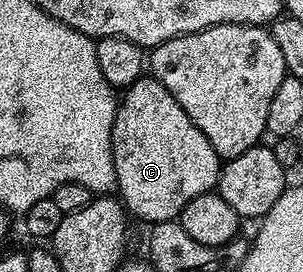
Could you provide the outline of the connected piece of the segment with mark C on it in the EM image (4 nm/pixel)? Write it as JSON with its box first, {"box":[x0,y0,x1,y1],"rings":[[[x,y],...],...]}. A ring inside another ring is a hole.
{"box":[111,75,221,223],"rings":[[[150,75],[140,77],[137,83],[133,83],[122,94],[115,111],[115,122],[113,123],[111,142],[113,143],[113,163],[117,171],[117,179],[115,180],[117,193],[128,214],[130,214],[132,218],[140,217],[141,220],[147,221],[146,223],[174,221],[185,207],[185,203],[189,203],[189,199],[197,199],[197,195],[210,193],[218,186],[221,158],[217,155],[217,151],[213,151],[209,139],[205,139],[205,135],[201,135],[201,131],[195,126],[193,119],[189,119],[189,115],[185,115],[185,111],[181,111],[181,103],[177,103],[177,99],[173,99],[173,95],[169,95],[169,91],[165,91],[165,87],[162,83],[155,80],[155,78]]]}

